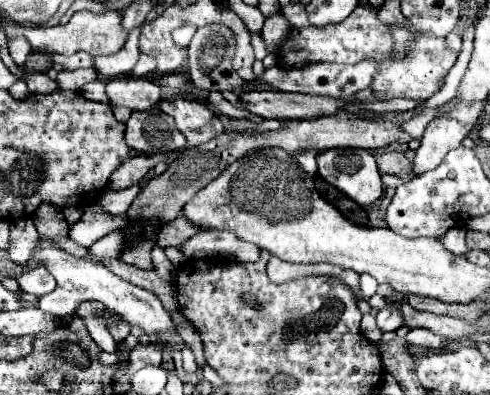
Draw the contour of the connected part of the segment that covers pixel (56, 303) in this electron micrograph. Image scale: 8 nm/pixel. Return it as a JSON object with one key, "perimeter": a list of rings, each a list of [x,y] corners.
{"perimeter":[[[38,242],[36,248],[34,248],[34,258],[40,260],[50,272],[52,276],[56,278],[58,286],[54,292],[46,294],[44,298],[38,300],[38,306],[44,310],[44,312],[52,312],[56,316],[66,316],[66,314],[72,314],[72,310],[76,310],[82,302],[92,302],[92,300],[98,300],[102,304],[106,304],[108,308],[120,312],[124,316],[124,320],[130,324],[130,326],[138,326],[142,330],[144,336],[148,338],[156,338],[154,342],[150,342],[154,348],[158,348],[160,352],[164,350],[170,350],[172,354],[176,352],[174,344],[170,342],[172,336],[178,334],[170,314],[164,310],[160,298],[152,292],[152,290],[146,290],[146,288],[140,288],[140,286],[134,286],[122,278],[118,278],[116,274],[112,274],[110,270],[106,270],[102,264],[98,264],[96,260],[84,256],[84,258],[76,258],[76,256],[70,256],[58,248],[54,248],[52,244],[48,242]]]}

